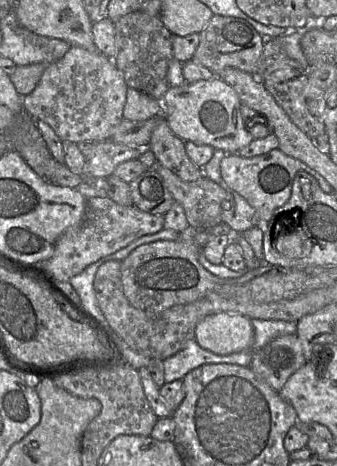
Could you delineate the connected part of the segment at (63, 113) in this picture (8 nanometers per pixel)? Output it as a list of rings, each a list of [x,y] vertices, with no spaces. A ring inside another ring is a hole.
[[[71,46],[62,58],[47,65],[35,89],[22,97],[22,102],[26,112],[47,123],[61,141],[98,143],[110,140],[123,120],[127,89],[113,59]]]

